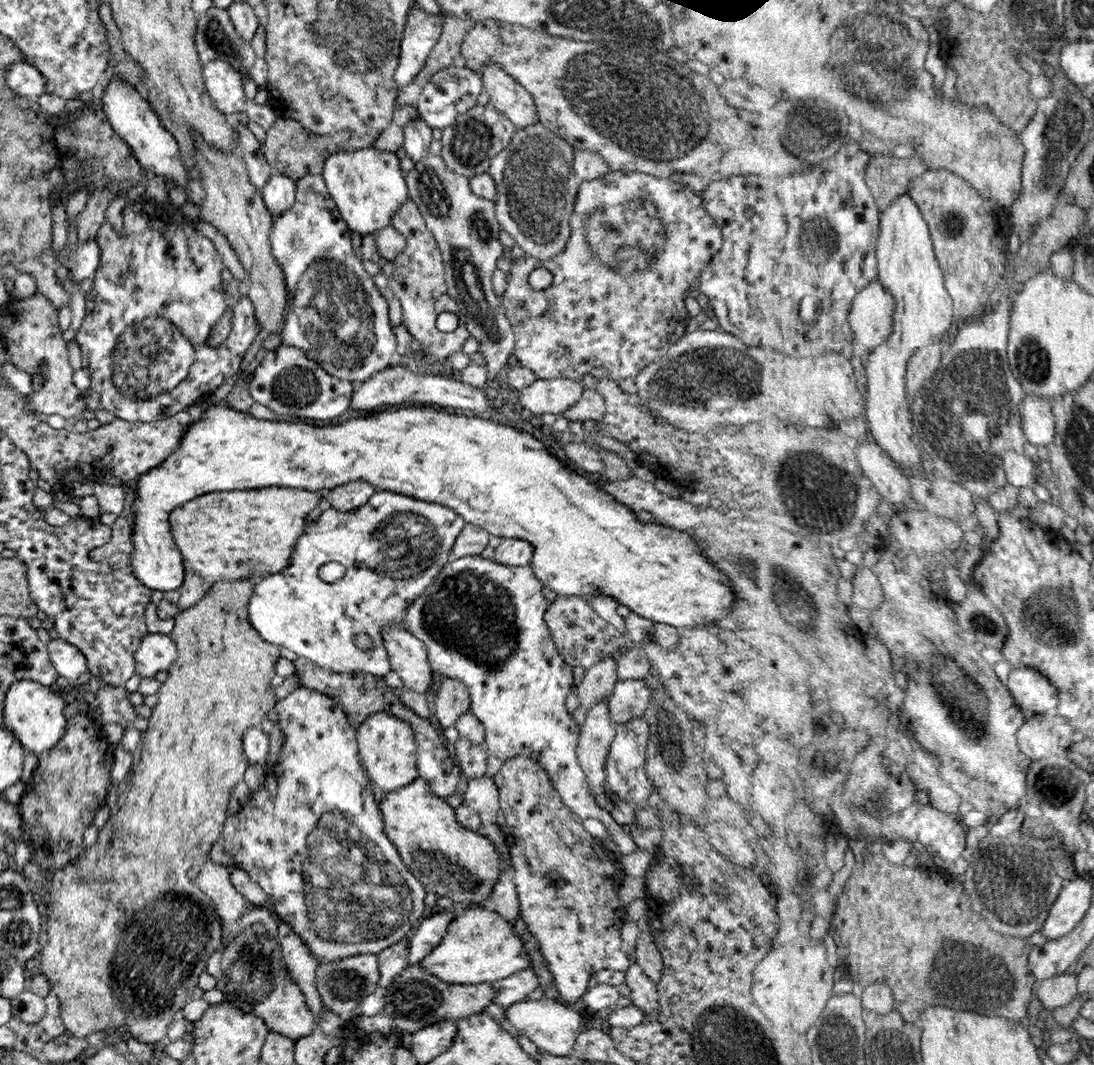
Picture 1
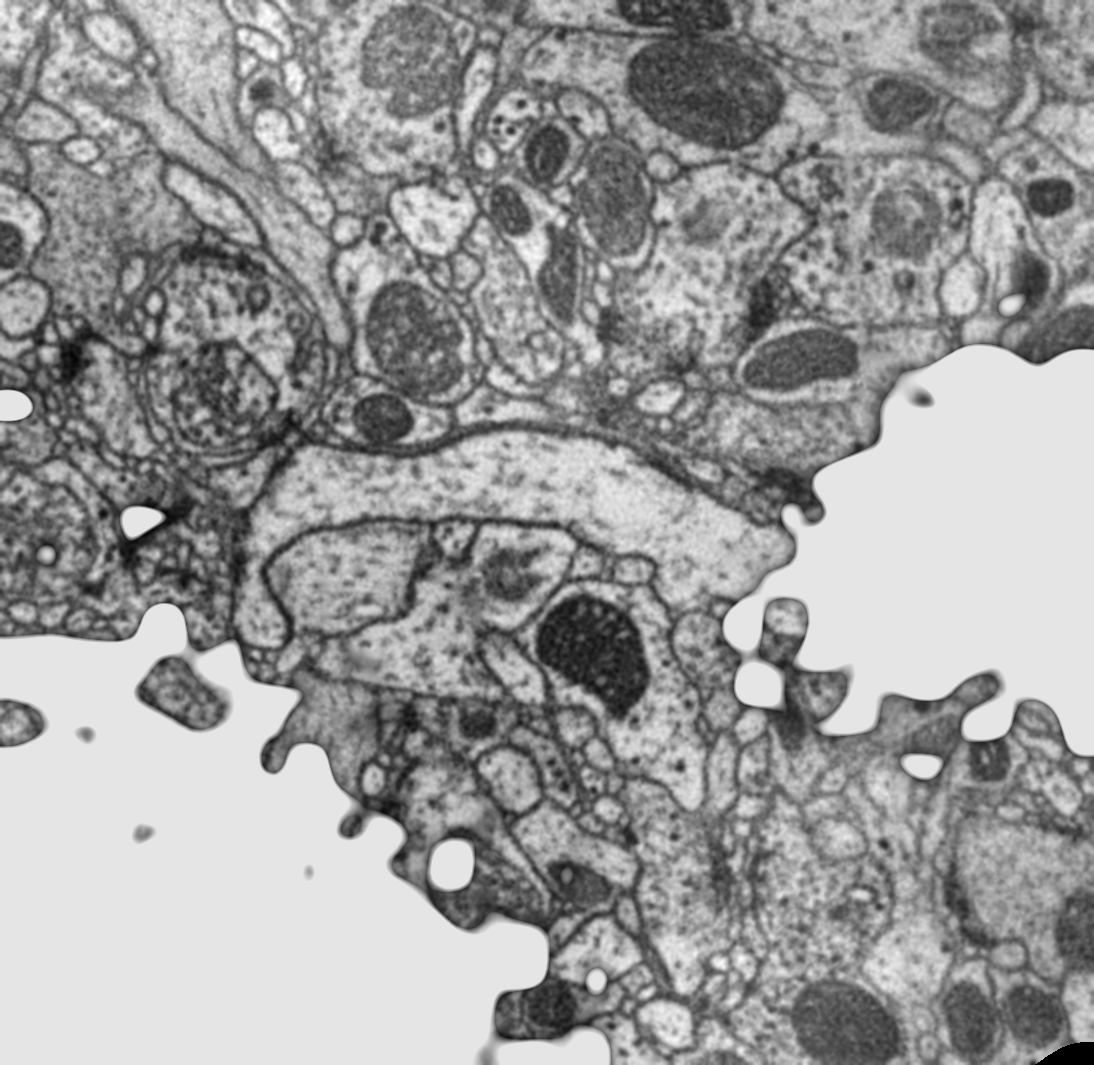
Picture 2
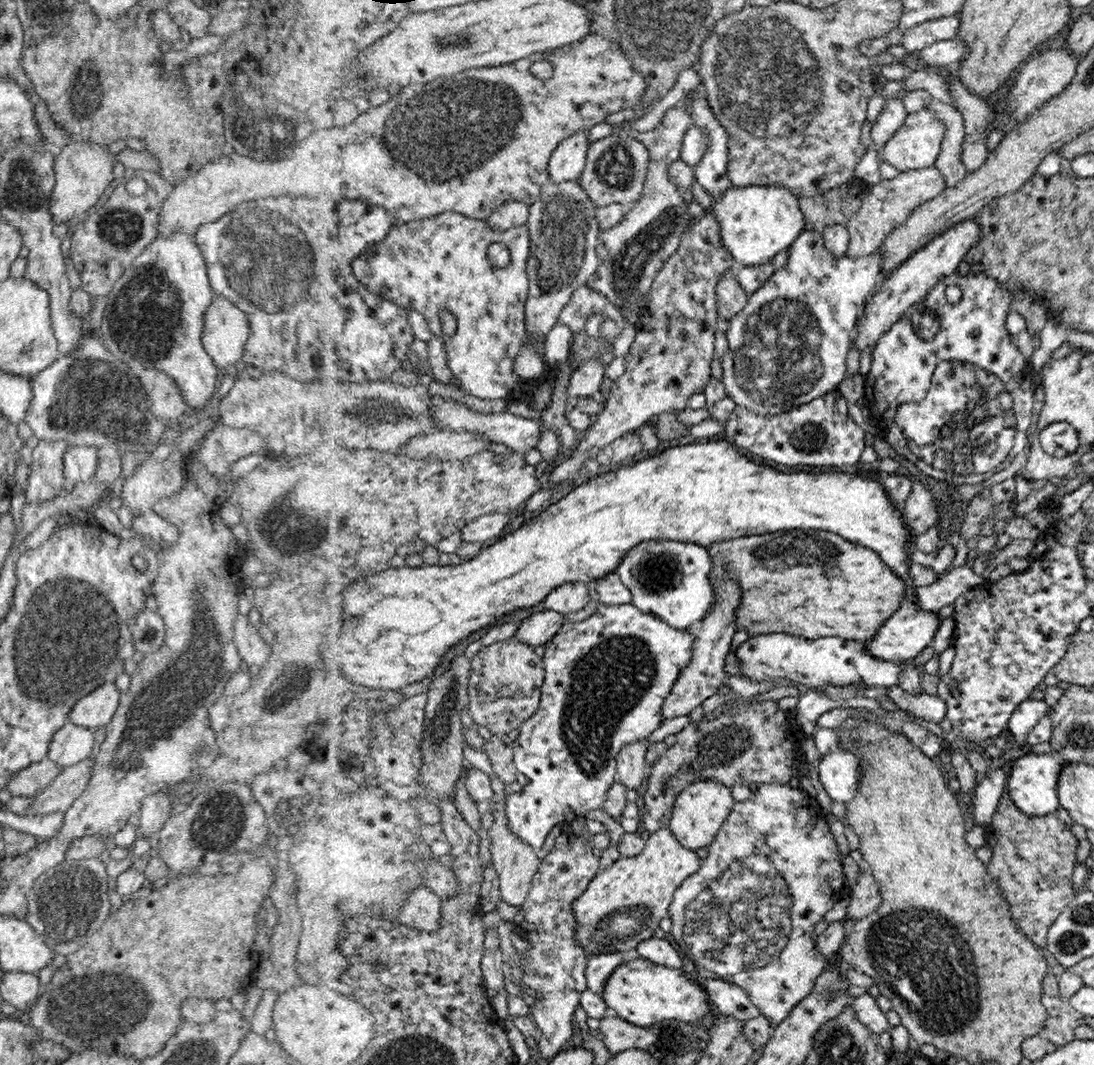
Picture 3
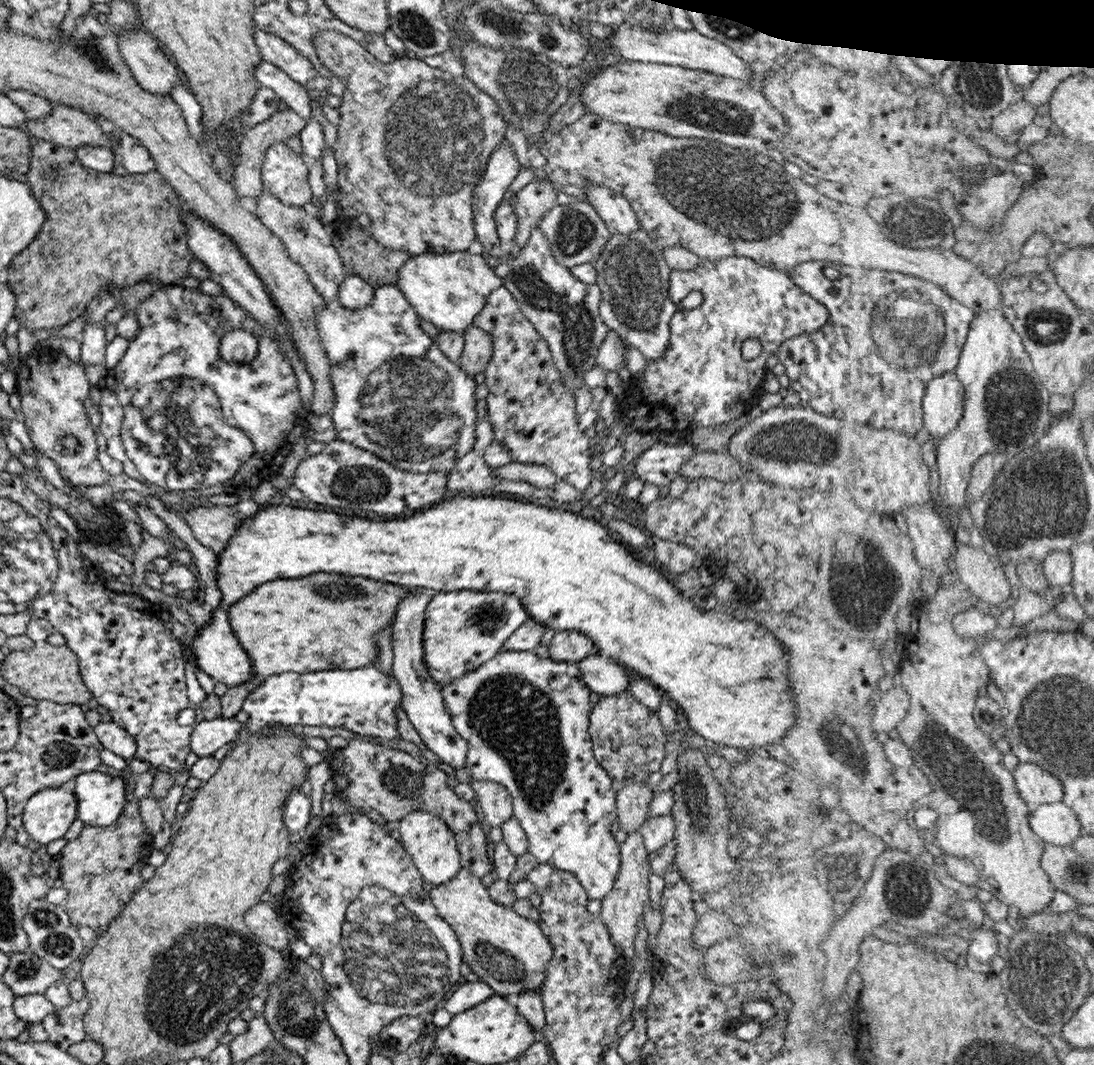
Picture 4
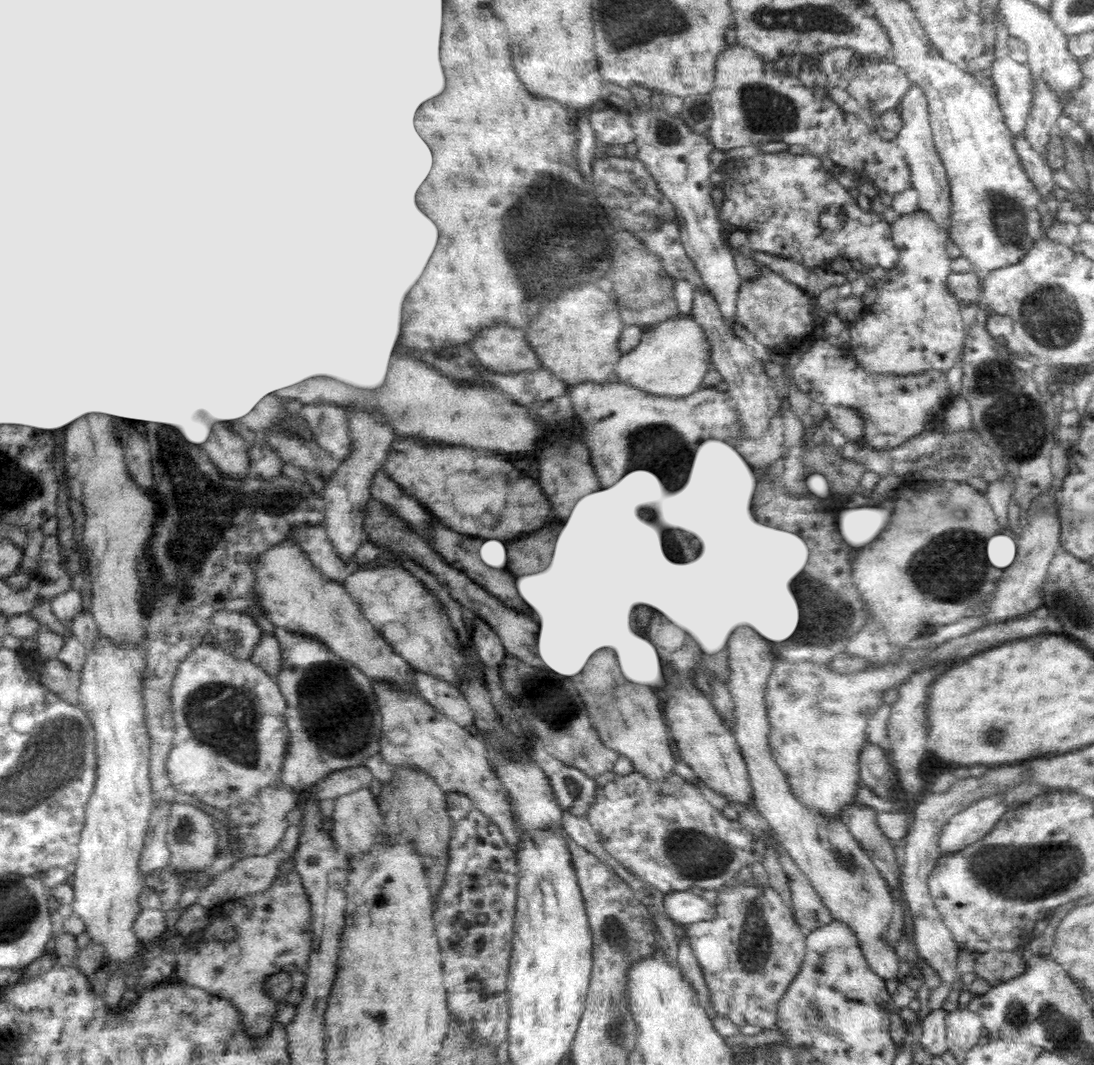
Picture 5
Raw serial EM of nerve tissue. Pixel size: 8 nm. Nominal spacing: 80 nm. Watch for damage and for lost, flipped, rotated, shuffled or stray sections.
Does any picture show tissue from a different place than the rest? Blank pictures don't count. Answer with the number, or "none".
5

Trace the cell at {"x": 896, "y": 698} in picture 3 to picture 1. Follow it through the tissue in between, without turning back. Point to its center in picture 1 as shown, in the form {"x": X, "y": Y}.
{"x": 155, "y": 654}

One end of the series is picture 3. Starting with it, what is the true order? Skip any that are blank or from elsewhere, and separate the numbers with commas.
3, 4, 2, 1

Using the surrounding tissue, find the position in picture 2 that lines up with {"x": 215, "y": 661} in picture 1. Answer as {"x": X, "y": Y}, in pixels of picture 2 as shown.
{"x": 327, "y": 717}

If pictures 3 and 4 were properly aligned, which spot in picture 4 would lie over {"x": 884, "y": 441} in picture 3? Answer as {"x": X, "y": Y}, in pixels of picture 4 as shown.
{"x": 268, "y": 472}

